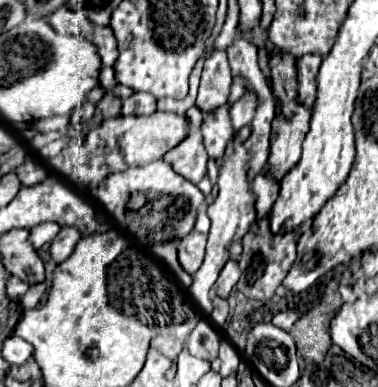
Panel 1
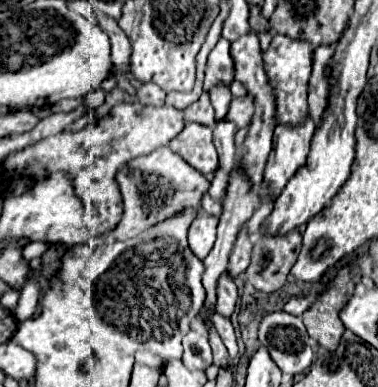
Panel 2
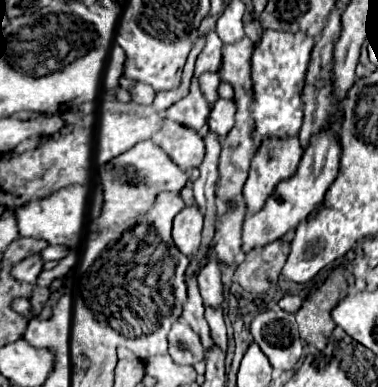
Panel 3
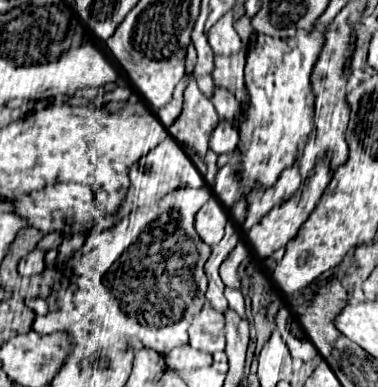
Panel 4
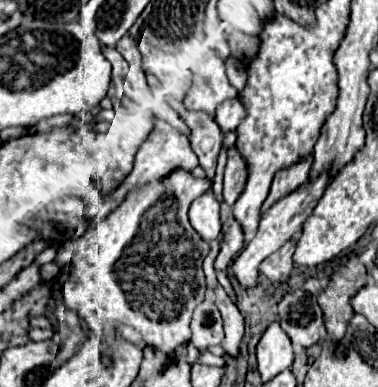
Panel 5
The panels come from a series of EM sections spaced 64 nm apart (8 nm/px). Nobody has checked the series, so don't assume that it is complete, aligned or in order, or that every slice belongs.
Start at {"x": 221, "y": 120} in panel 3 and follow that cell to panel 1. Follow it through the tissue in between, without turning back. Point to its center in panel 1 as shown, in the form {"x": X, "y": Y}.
{"x": 243, "y": 112}

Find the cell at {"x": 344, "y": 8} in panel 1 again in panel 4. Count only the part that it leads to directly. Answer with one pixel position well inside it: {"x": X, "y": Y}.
{"x": 295, "y": 0}

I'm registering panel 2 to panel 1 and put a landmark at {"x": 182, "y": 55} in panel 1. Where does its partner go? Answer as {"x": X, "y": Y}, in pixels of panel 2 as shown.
{"x": 187, "y": 49}

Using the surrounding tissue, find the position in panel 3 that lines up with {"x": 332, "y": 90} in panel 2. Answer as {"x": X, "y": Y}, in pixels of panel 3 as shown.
{"x": 322, "y": 88}

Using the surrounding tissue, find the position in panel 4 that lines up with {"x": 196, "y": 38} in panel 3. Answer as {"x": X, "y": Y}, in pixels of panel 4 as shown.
{"x": 188, "y": 51}

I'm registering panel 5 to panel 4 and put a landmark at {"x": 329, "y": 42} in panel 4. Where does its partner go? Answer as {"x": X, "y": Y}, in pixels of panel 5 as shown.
{"x": 347, "y": 23}

